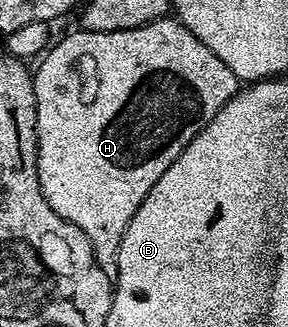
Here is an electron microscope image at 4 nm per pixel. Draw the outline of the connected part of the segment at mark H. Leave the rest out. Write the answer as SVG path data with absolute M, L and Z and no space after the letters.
M175 18L154 20L151 24L137 26L133 30L112 32L76 30L69 33L64 40L56 39L43 52L38 63L40 63L39 69L36 67L33 72L37 114L35 145L37 146L37 174L41 182L41 190L45 194L45 202L49 202L49 206L53 206L53 210L61 214L61 218L65 218L70 224L76 224L83 231L85 238L89 238L93 246L97 266L101 266L101 270L105 270L105 274L113 278L117 274L121 238L133 214L137 214L137 206L141 206L145 194L153 190L153 182L157 182L157 178L161 178L161 174L165 174L165 170L173 166L177 154L181 154L181 150L185 150L185 146L189 146L193 138L197 138L197 134L213 119L217 110L221 110L221 106L225 106L235 97L241 87L241 81L233 74L233 70L229 70L229 66L225 66L225 62L221 62L221 58L217 58L217 54L213 54L213 50L209 50L209 46L205 46L205 42L201 42L201 38L194 36Z

